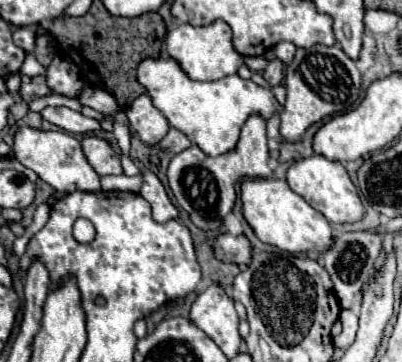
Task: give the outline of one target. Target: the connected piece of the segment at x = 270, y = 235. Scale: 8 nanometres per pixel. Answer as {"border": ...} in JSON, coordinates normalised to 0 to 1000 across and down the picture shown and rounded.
{"border":[[[629,492],[600,503],[600,558],[604,558],[604,597],[629,630],[634,652],[674,680],[689,680],[694,691],[709,691],[719,702],[764,696],[779,680],[794,680],[794,696],[808,696],[818,685],[818,669],[828,669],[828,630],[818,624],[813,602],[774,575],[744,536],[734,536],[709,497],[684,492]]]}

